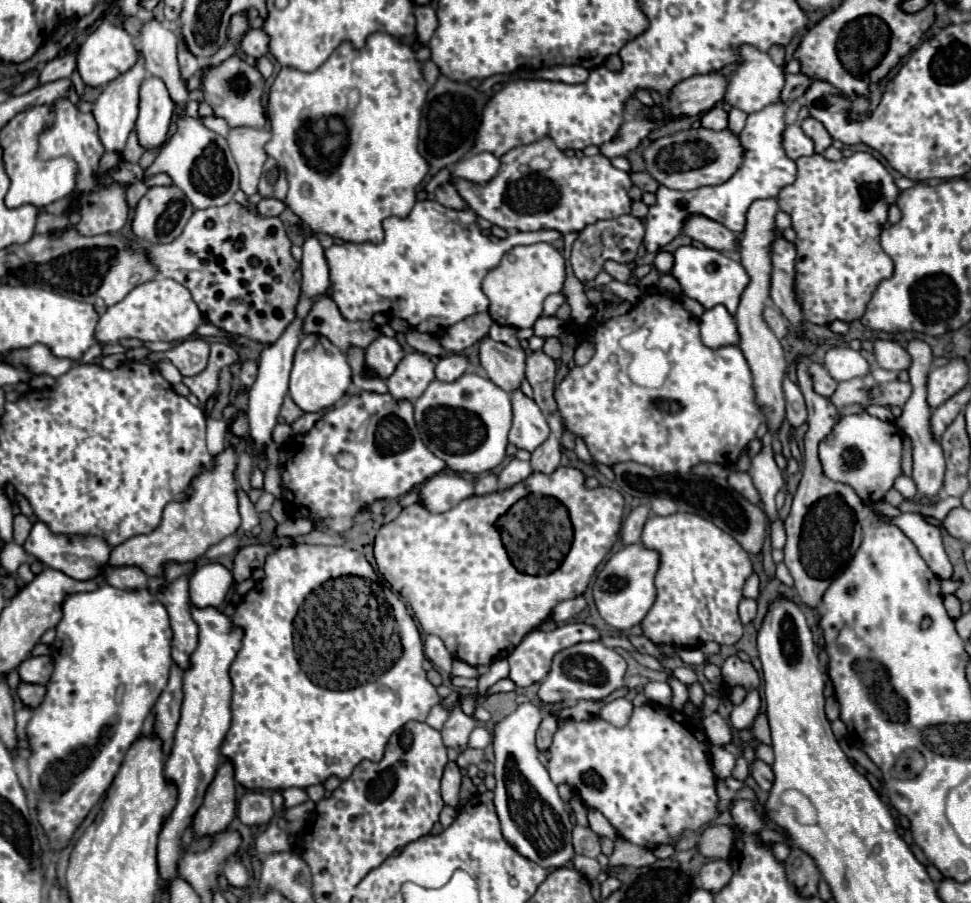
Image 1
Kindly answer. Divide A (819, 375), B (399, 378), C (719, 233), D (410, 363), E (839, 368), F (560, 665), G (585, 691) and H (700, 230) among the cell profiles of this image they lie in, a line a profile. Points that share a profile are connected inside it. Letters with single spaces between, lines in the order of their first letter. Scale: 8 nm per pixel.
A
B D
C H
E
F G

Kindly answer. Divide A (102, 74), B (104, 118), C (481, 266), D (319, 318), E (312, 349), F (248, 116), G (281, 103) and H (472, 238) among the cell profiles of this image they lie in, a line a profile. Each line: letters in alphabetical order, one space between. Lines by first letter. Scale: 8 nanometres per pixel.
A
B
C H
D
E
F
G

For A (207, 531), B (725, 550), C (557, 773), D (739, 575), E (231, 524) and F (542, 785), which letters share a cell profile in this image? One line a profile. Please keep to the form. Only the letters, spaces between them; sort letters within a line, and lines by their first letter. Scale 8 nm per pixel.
A E
B D
C
F

